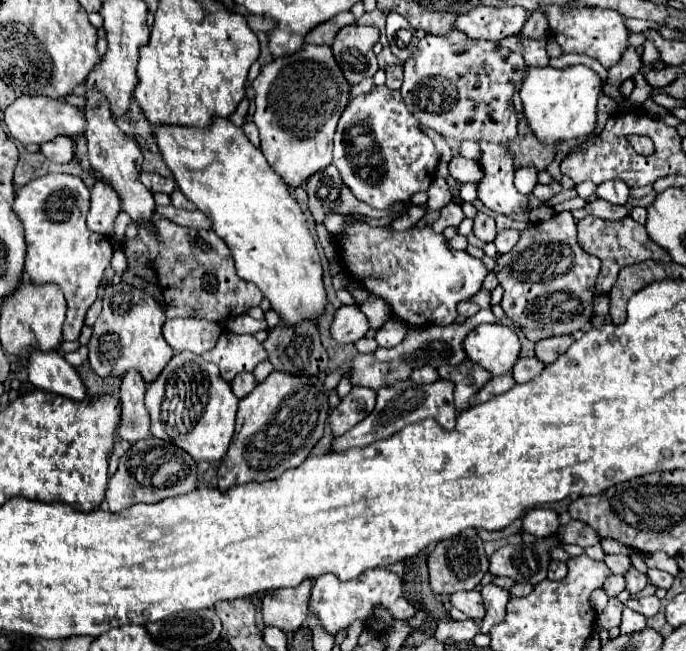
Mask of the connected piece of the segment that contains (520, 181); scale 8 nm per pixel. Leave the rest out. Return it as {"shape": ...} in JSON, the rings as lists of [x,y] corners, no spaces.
{"shape":[[[524,167],[516,171],[516,189],[524,195],[530,195],[536,187],[536,171],[532,167]]]}

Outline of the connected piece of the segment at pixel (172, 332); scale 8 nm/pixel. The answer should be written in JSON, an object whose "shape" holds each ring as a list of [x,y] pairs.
{"shape":[[[178,317],[168,319],[162,331],[164,339],[174,351],[190,351],[194,355],[202,355],[216,345],[216,339],[222,329],[214,321]]]}

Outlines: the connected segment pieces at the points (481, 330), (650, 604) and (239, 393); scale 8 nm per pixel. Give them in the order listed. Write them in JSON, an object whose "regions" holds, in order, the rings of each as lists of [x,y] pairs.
{"regions":[[[[500,323],[478,325],[464,341],[464,349],[470,361],[482,365],[492,375],[510,373],[520,357],[518,335]]],[[[650,595],[650,597],[632,597],[630,601],[626,601],[626,607],[642,613],[644,617],[654,617],[660,609],[660,601],[656,595]]],[[[240,373],[240,375],[236,375],[236,377],[232,379],[230,385],[232,385],[232,393],[234,393],[238,399],[242,399],[244,395],[248,395],[248,393],[254,389],[256,379],[254,379],[252,373]]]]}

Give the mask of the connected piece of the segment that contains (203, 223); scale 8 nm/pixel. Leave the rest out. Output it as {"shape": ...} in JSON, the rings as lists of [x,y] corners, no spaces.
{"shape":[[[172,205],[170,207],[156,207],[156,211],[166,215],[166,219],[170,219],[182,227],[212,231],[212,223],[206,219],[206,215],[202,211],[184,211],[184,209],[176,209]]]}

